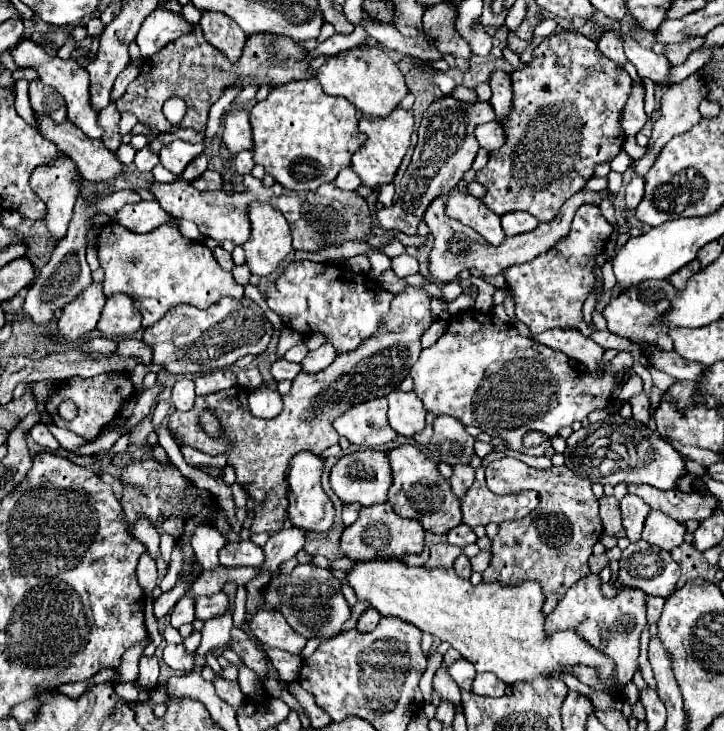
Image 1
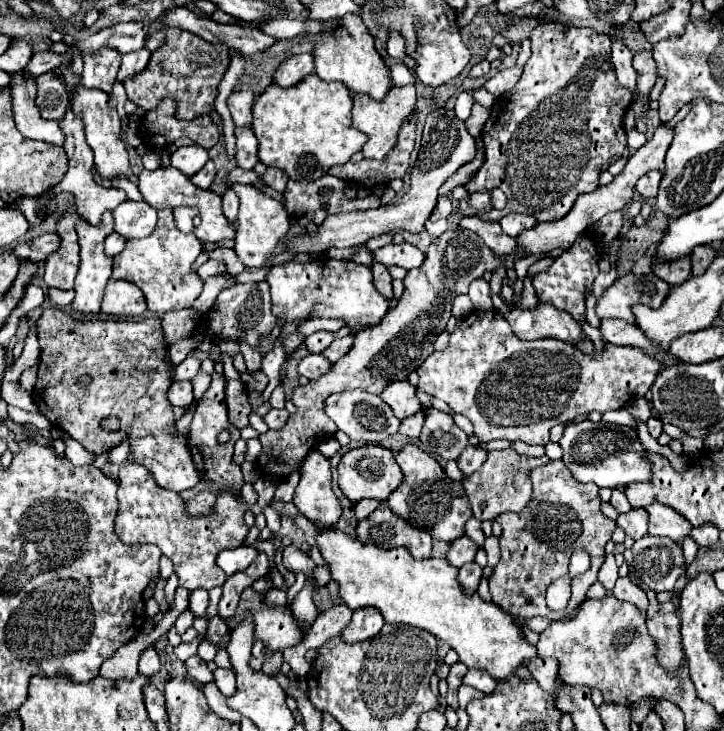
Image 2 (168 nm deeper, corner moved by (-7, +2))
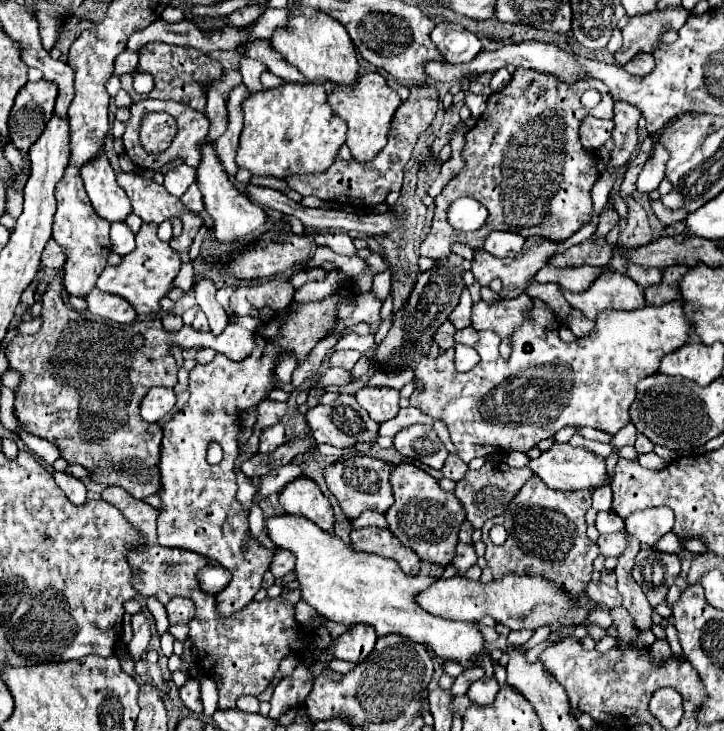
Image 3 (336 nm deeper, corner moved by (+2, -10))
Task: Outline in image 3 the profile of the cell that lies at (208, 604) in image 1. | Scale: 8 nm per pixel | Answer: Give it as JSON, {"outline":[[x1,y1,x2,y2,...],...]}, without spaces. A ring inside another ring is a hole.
{"outline":[[172,598,166,610,170,624,188,624,194,618,194,602,190,598]]}

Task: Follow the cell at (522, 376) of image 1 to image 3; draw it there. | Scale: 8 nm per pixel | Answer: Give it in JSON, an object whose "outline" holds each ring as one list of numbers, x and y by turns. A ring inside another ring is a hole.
{"outline":[[534,298,534,310,532,310,532,322,528,324,522,324,514,336,512,336,512,354,508,358,502,358,500,352,498,352,498,344,500,344,500,338,490,332,490,330,474,330,470,326,462,328,456,332,456,342,458,344,468,344,472,348,478,350,480,354,480,364,474,366,470,372,458,372,454,368,454,348,448,348,444,354,440,354,436,360,426,360,422,358,414,370,414,382,420,384,420,390,416,388,414,394,410,396,410,404,420,408,424,414,432,416,434,420,440,418,446,422,448,430,450,430,450,438,458,450,458,456,468,464,470,460,474,458,482,458,482,456,488,456,488,454,494,454,494,452,528,452,530,448,534,448,540,440,544,438,552,438,560,428,564,426,592,426,592,428,598,428,598,430,604,430,604,432,610,432,610,434,616,434,622,426,626,426,630,422,628,418,628,410,630,410,630,404,634,402,634,396,636,396,636,384,638,380,658,372,658,366,660,366,660,360,662,356,674,352,676,348,680,348,682,344,688,342,688,336,690,336,690,330,694,330,694,326,690,324,690,318,684,314,684,308,682,308,682,302,680,300,672,300,670,304,662,304,662,306,644,306,644,308,638,308,638,310,604,310,598,314,598,320,596,320,596,330,592,334,588,334,588,338,580,338,572,344,564,344,560,338,558,338,559,322,554,318,554,314,546,308,546,304,542,304,538,298]]}

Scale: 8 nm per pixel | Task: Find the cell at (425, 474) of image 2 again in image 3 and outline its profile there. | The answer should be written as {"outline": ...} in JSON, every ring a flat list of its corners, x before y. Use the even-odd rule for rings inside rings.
{"outline":[[398,464,390,474,390,484,394,492,394,504,386,512,388,528,394,536,408,548,412,548,422,560,434,564,450,564,456,554,458,530,464,522,464,508,452,492,440,490,438,482,414,464]]}

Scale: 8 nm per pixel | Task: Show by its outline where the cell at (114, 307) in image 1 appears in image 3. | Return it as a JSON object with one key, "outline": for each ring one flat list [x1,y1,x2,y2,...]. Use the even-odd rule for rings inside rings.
{"outline":[[94,288,90,296,86,296,86,302,88,302,88,312,94,316,114,320,118,324,130,324,136,320,134,308,126,300,122,300,122,296,114,296]]}

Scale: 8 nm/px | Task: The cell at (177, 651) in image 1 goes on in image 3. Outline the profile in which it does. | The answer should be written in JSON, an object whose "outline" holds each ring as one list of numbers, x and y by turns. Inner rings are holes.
{"outline":[[188,678,186,684,180,688,180,698,192,712,202,712,202,700,200,700,200,682]]}

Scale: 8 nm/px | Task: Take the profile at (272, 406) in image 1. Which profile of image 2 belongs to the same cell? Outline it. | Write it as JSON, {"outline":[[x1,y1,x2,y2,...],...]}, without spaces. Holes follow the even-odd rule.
{"outline":[[283,408,283,410,269,410,269,414,267,414,263,420,267,422,267,426,269,426,271,430,279,430,279,428,285,426,287,418,289,418,289,412]]}

